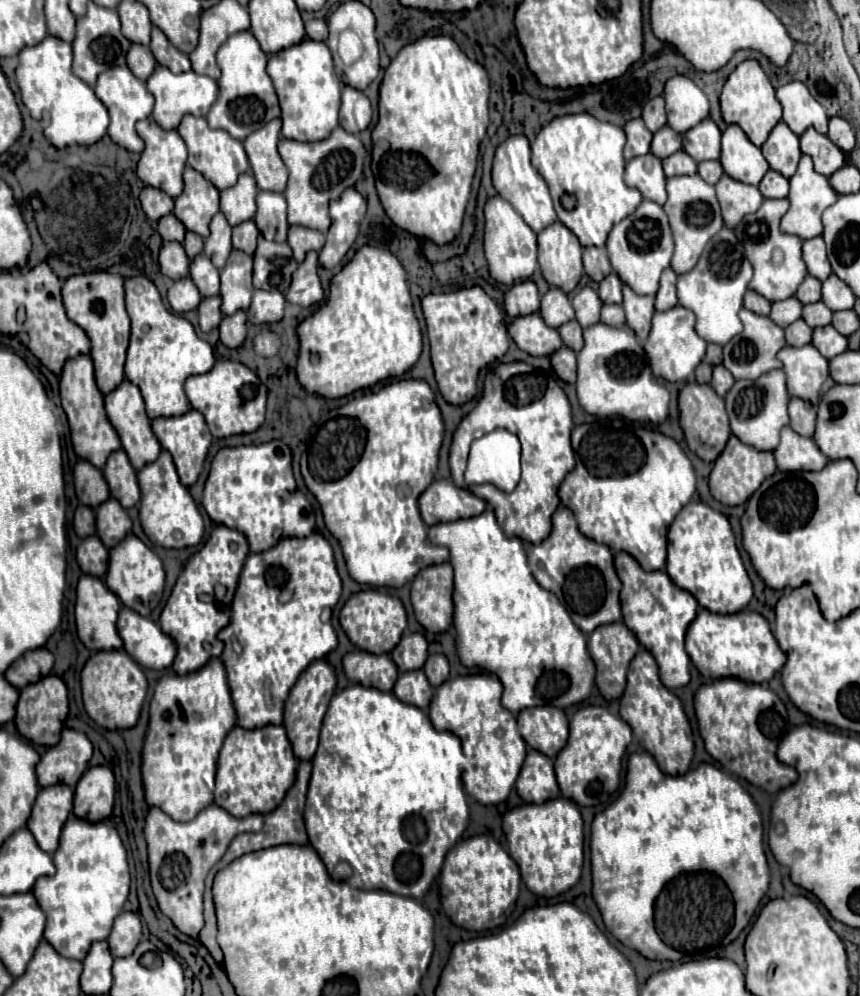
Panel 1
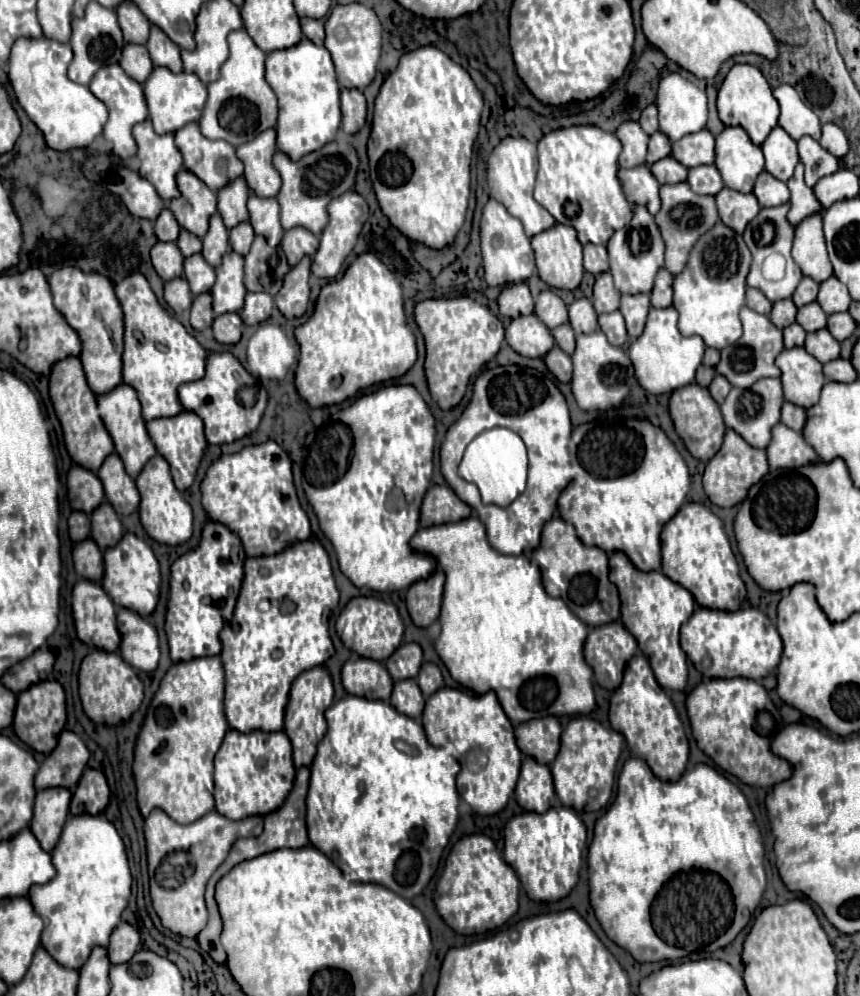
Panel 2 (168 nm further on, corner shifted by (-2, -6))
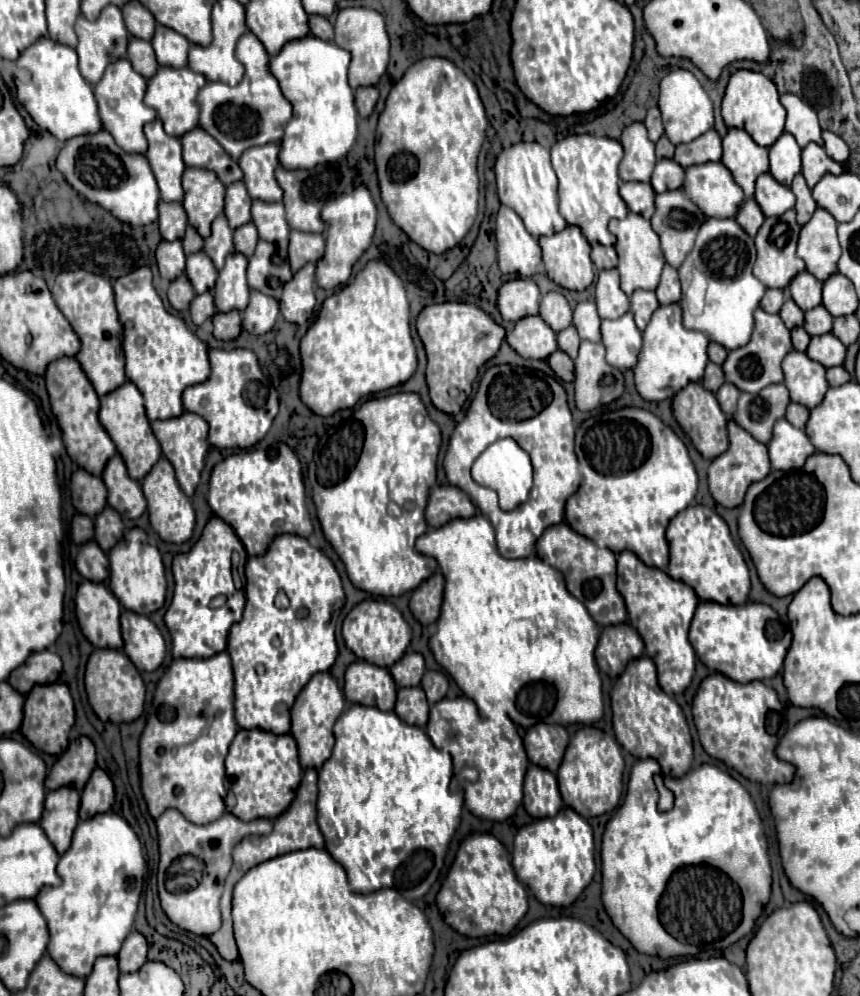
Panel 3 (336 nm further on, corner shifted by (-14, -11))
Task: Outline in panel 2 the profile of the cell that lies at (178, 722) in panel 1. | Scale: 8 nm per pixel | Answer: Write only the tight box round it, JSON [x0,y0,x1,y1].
[133,657,229,825]

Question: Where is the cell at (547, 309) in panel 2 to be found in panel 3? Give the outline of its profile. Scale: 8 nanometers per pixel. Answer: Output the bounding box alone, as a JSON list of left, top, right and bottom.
[539,292,573,330]

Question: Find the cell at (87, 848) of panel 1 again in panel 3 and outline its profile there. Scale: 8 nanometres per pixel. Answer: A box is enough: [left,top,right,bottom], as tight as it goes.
[35,812,146,978]

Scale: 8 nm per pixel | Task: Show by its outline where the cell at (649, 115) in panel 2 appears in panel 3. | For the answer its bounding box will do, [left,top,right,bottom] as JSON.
[643,108,663,142]

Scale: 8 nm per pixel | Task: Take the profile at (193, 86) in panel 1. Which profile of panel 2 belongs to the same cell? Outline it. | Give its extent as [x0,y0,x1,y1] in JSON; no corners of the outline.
[143,67,207,133]

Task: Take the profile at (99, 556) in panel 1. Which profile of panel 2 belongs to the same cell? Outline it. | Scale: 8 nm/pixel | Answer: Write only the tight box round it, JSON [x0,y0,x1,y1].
[73,539,103,583]

